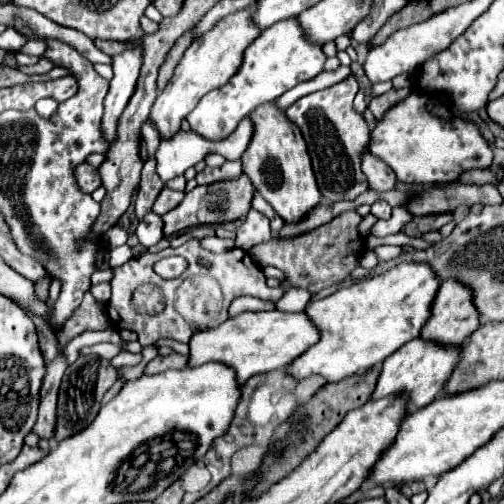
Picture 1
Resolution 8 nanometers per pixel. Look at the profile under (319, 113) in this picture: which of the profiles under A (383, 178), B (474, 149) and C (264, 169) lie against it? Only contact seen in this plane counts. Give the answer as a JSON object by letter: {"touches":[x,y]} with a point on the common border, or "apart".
{"A":{"touches":[363,171]},"B":{"touches":[369,140]},"C":{"touches":[308,153]}}

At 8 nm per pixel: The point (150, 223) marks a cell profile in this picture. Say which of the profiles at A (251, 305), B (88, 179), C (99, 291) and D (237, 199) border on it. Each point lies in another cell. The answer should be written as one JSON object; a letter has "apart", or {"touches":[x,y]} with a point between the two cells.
{"A":"apart","B":"apart","C":"apart","D":{"touches":[163,226]}}

